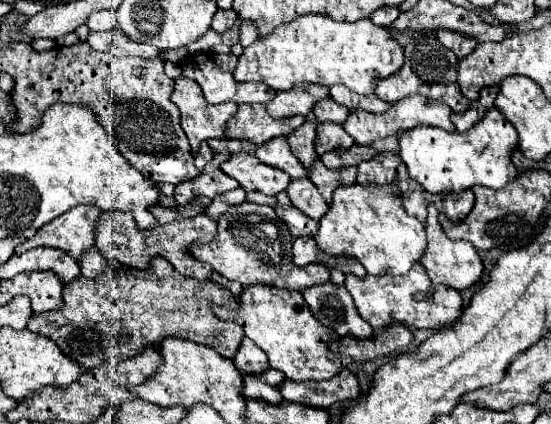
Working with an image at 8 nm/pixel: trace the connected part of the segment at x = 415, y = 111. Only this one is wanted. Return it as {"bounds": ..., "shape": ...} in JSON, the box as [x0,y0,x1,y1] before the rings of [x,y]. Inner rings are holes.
{"bounds":[342,95,454,145],"shape":[[[414,95],[394,103],[386,113],[368,113],[368,111],[354,111],[348,115],[346,123],[342,125],[346,129],[346,133],[350,133],[350,137],[358,143],[358,145],[370,145],[374,143],[376,139],[380,137],[396,137],[398,133],[404,133],[404,131],[410,131],[418,125],[432,125],[432,127],[440,127],[448,133],[454,131],[454,123],[452,123],[452,109],[448,109],[444,103],[440,101],[434,101],[434,99],[428,99],[422,95]]]}

